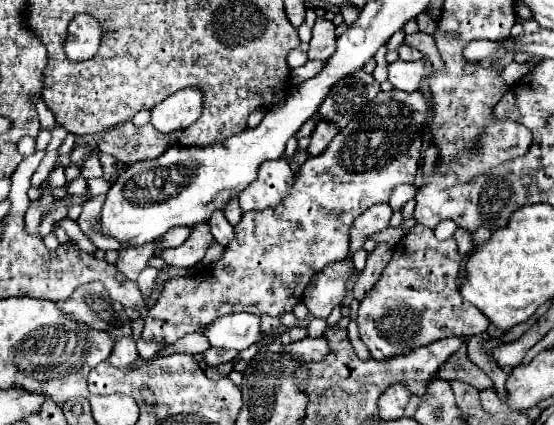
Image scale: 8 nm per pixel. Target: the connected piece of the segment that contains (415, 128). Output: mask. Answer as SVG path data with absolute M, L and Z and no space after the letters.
M391 90L377 94L373 104L367 104L343 130L339 130L323 154L309 158L299 168L293 188L279 206L243 214L241 222L235 226L235 238L225 246L223 256L213 262L213 266L205 266L191 276L173 278L163 284L157 304L147 312L143 338L173 344L189 332L201 332L205 326L225 314L247 312L255 316L267 314L279 318L285 312L293 312L293 308L301 302L309 280L325 266L347 258L349 230L355 218L361 216L369 206L387 202L391 188L397 184L413 184L421 156L421 132L427 116L429 106L421 92Z

